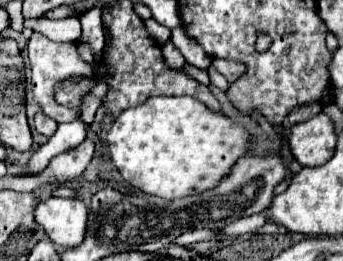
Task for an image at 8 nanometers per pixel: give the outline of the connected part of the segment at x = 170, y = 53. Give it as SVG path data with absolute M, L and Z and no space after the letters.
M168 41L168 43L162 47L162 51L164 51L164 59L166 59L168 67L182 67L182 65L186 63L184 57L182 57L182 53L174 47L172 41Z

